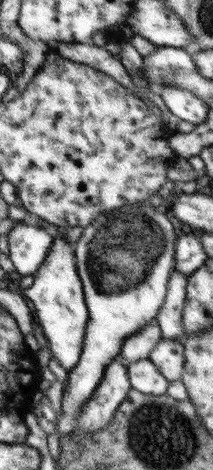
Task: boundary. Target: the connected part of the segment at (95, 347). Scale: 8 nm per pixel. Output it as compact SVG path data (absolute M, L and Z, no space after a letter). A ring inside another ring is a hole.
M153 201L123 205L117 211L98 215L73 244L89 321L79 363L68 372L69 383L62 394L63 414L57 427L63 434L75 429L81 403L97 389L108 364L119 357L125 338L156 322L168 281L176 270L176 240L173 220L158 212L157 201Z

